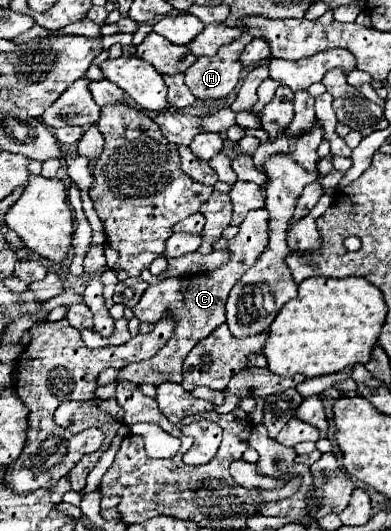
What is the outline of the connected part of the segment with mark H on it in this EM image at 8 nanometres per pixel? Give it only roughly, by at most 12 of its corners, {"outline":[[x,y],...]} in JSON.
{"outline":[[247,29],[213,57],[197,57],[185,85],[199,101],[227,97],[241,75],[239,53],[261,37]]}

